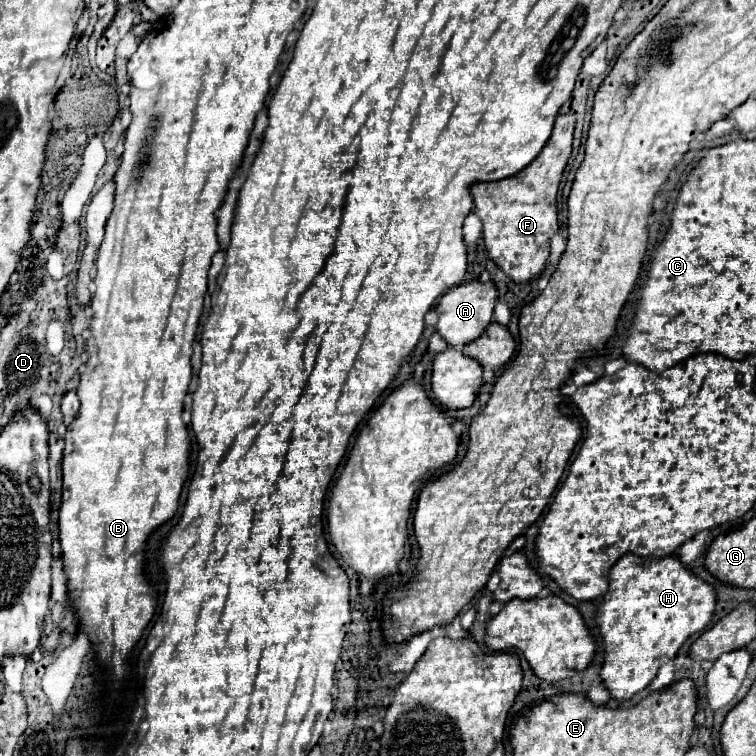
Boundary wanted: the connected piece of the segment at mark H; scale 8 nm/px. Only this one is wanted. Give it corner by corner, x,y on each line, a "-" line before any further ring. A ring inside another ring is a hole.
624,554
612,566
610,588
596,614
606,650
600,676
612,698
624,702
642,692
656,678
658,668
672,660
692,634
710,624
714,610
716,588
694,576
678,556
650,560

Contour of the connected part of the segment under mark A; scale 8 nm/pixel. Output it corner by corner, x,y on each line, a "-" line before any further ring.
478,280
464,282
460,286
452,288
452,292
446,292
440,298
438,306
434,308
438,314
436,332
446,340
448,346
462,348
468,342
476,340
476,336
480,336
492,324
494,304
496,304
496,286
492,282
488,282
488,284
482,284

